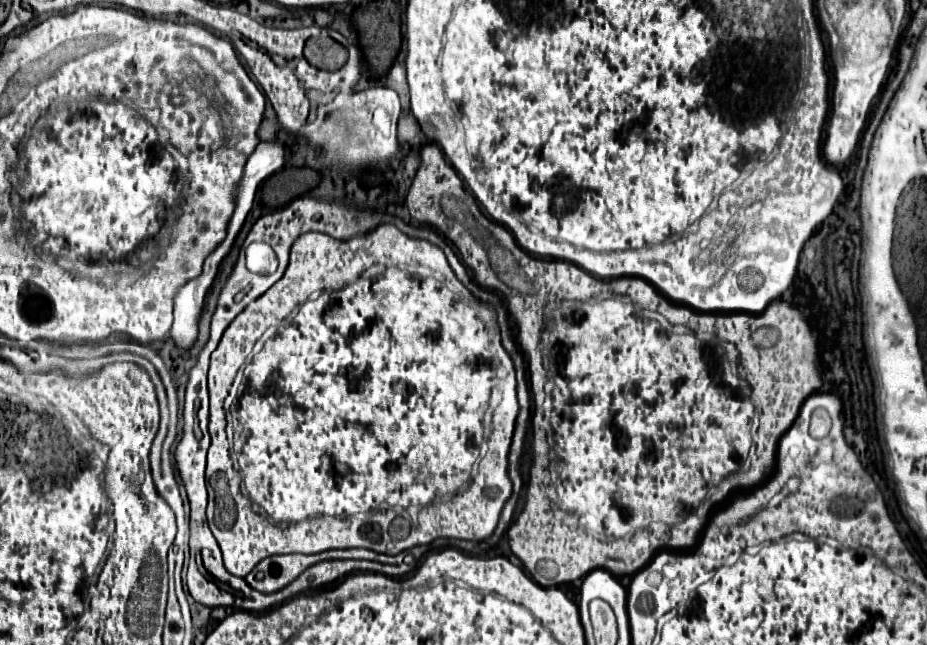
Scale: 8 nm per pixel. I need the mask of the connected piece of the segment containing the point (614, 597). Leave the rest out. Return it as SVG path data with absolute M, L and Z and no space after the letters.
M602 568L592 570L582 582L580 596L582 596L582 600L602 598L612 606L612 610L626 612L626 590L620 586L620 582L608 570L602 570Z

